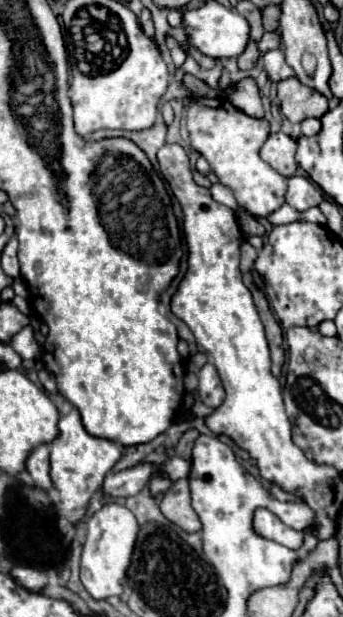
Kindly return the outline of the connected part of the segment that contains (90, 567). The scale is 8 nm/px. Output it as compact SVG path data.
M115 501L105 503L87 521L87 541L81 555L81 583L95 601L123 593L121 581L127 573L127 565L131 563L131 549L135 547L137 533L139 525L135 515L125 505L119 505Z

